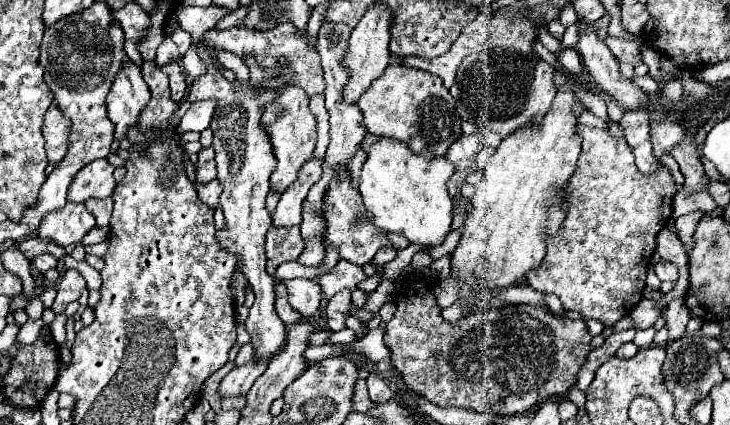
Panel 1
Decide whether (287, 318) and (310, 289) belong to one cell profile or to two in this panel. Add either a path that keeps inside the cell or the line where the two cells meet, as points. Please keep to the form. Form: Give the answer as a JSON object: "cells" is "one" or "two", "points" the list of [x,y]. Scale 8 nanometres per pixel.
{"cells":"two","points":[[282,282],[286,287],[290,306],[300,312],[303,319]]}

